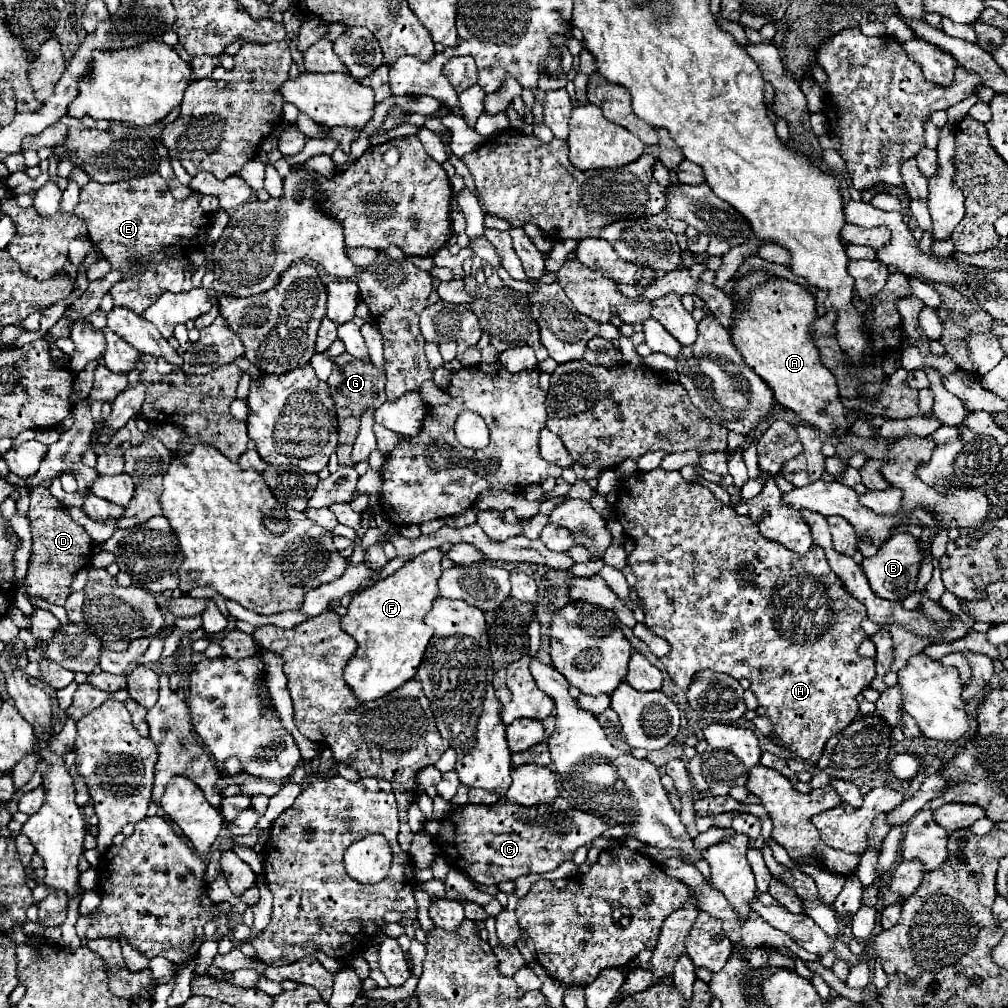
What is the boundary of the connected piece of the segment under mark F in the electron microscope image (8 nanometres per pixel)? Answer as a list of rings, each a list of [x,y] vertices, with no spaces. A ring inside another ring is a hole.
[[[430,549],[350,601],[348,613],[342,617],[342,629],[356,639],[358,649],[344,669],[344,681],[348,681],[360,701],[380,699],[416,675],[434,633],[426,629],[424,617],[438,597],[442,557],[440,549]]]

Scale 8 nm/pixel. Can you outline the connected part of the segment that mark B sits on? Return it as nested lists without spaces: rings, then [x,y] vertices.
[[[896,533],[892,535],[876,555],[866,557],[862,561],[862,569],[868,577],[868,583],[872,587],[872,591],[882,597],[882,599],[892,599],[892,601],[902,601],[906,599],[910,593],[914,593],[916,589],[916,581],[918,581],[918,573],[920,573],[920,565],[924,561],[924,553],[920,549],[920,543],[914,535],[910,533]]]

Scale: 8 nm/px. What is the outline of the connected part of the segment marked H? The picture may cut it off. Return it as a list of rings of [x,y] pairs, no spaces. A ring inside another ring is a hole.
[[[652,469],[648,473],[644,471],[636,471],[630,477],[622,479],[618,489],[616,489],[616,503],[614,503],[614,515],[616,519],[622,523],[624,533],[628,537],[632,537],[634,541],[634,551],[628,555],[628,565],[632,567],[634,575],[636,575],[636,591],[640,601],[644,603],[644,625],[658,637],[664,637],[670,645],[672,651],[664,657],[660,657],[660,663],[666,667],[670,679],[674,681],[674,685],[678,685],[680,689],[688,689],[690,679],[702,671],[702,669],[712,669],[712,671],[720,671],[726,673],[730,677],[742,679],[746,677],[752,685],[750,689],[756,693],[758,697],[758,715],[766,715],[770,717],[772,725],[774,725],[774,733],[776,737],[798,757],[802,759],[810,759],[814,755],[820,755],[824,743],[828,741],[828,737],[836,735],[840,729],[844,729],[856,715],[858,715],[858,701],[856,695],[866,689],[874,675],[876,675],[876,663],[874,657],[862,657],[858,653],[858,647],[864,639],[870,639],[864,629],[862,629],[862,621],[866,619],[866,607],[864,603],[860,603],[856,597],[852,597],[842,579],[830,569],[826,555],[822,551],[822,547],[814,545],[808,553],[798,555],[788,551],[784,545],[776,543],[776,541],[768,541],[766,537],[760,535],[760,531],[756,529],[756,525],[742,515],[736,515],[730,507],[722,505],[708,487],[696,485],[696,483],[688,483],[684,481],[684,477],[680,475],[680,471],[664,471],[664,469]]]

